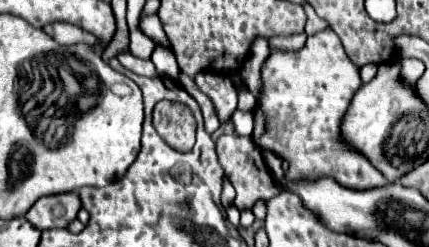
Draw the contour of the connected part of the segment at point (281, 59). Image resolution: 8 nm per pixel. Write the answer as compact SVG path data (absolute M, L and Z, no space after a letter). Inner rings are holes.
M332 29L308 37L306 45L298 51L272 49L260 75L262 89L252 109L252 139L262 151L288 159L288 177L330 175L340 185L350 185L352 189L370 189L386 183L382 173L342 137L342 119L362 81L358 67L346 57Z

